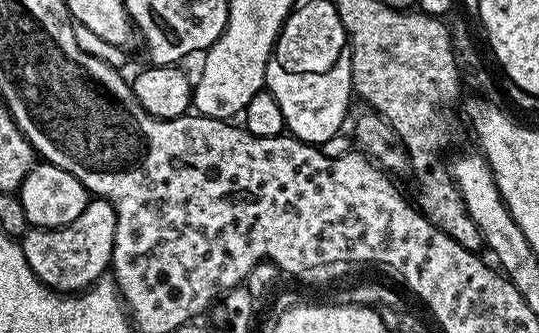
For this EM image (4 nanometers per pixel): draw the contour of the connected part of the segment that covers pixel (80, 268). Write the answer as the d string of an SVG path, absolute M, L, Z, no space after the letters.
M98 197L92 198L88 202L85 213L77 217L64 227L31 227L21 236L21 246L25 253L25 261L29 261L29 269L47 287L52 287L55 291L64 293L78 293L87 290L88 287L95 286L100 279L108 274L111 265L111 254L115 244L115 227L119 224L119 217L115 214L113 205L107 199Z

